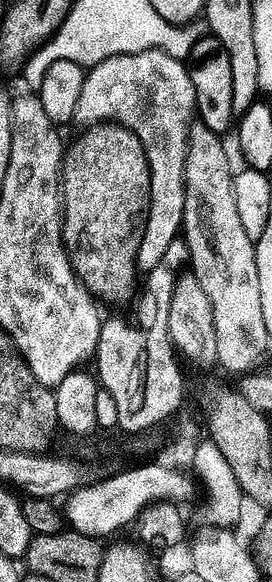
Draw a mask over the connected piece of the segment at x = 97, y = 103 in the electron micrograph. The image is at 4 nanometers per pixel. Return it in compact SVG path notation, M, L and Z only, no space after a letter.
M152 51L112 57L85 75L75 123L84 124L80 126L110 123L129 128L140 139L148 156L152 205L148 208L148 225L138 261L145 273L154 271L164 261L166 250L170 250L184 227L188 139L196 119L196 95L188 64L170 54Z

